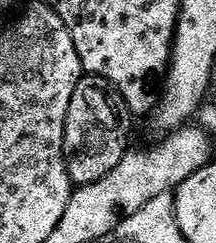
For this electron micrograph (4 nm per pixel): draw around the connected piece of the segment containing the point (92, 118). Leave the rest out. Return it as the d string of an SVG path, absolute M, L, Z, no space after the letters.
M83 75L76 94L72 94L66 119L66 165L75 185L100 182L104 174L112 174L120 166L132 148L130 135L134 132L134 123L136 117L116 85L99 76Z

